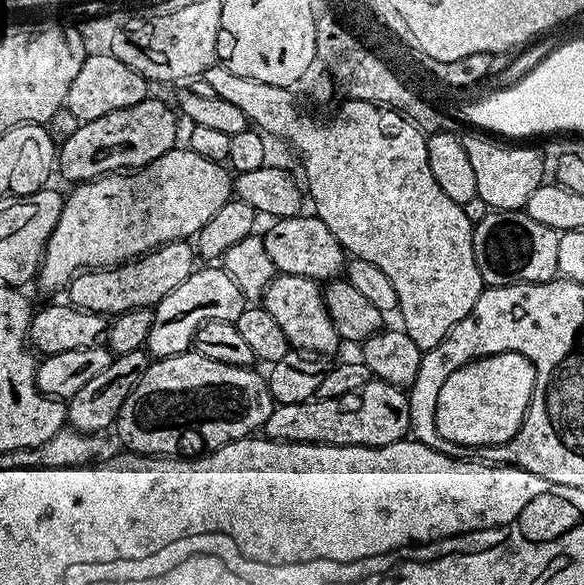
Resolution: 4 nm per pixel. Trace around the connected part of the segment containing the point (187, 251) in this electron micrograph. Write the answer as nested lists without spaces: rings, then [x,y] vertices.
[[[171,240],[169,244],[153,248],[151,252],[145,252],[143,256],[130,260],[127,264],[103,270],[81,271],[68,283],[67,299],[75,308],[85,308],[115,318],[121,312],[129,312],[135,308],[152,308],[162,298],[166,298],[170,290],[182,286],[182,282],[190,278],[197,264],[197,253],[188,240]]]

